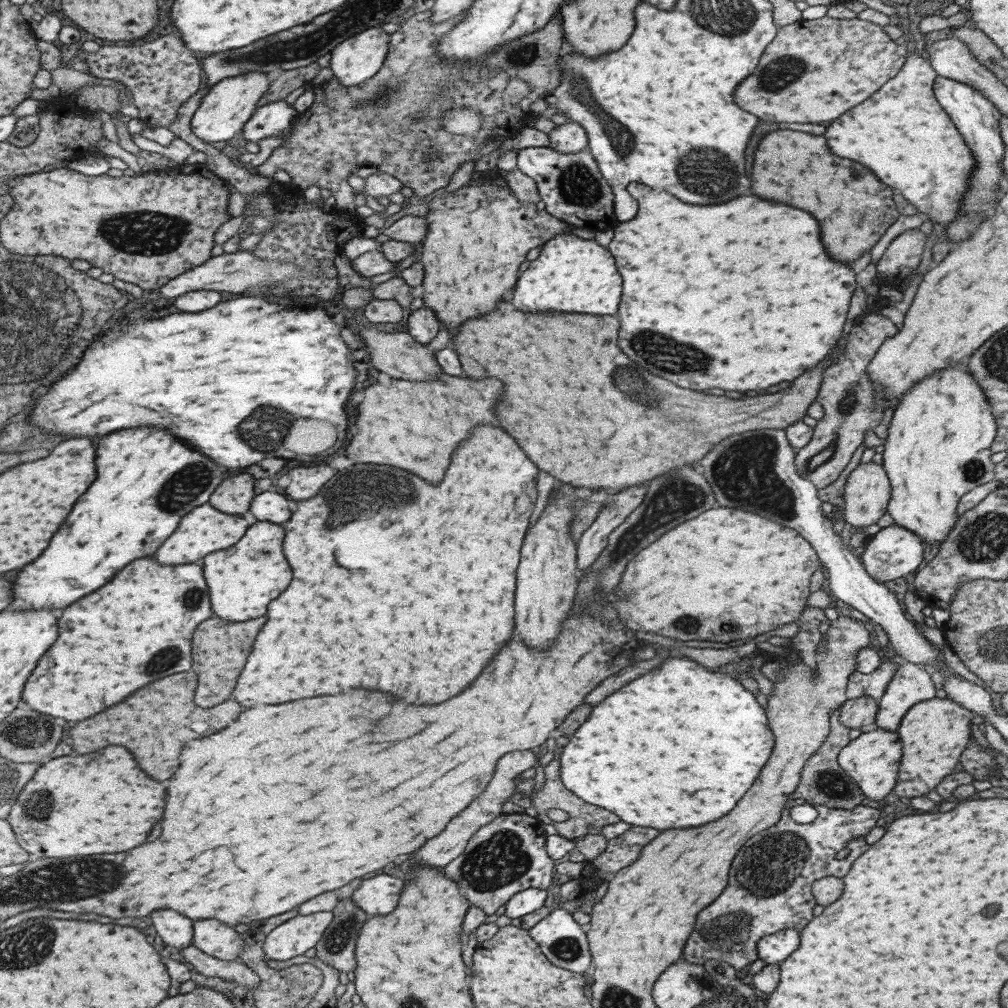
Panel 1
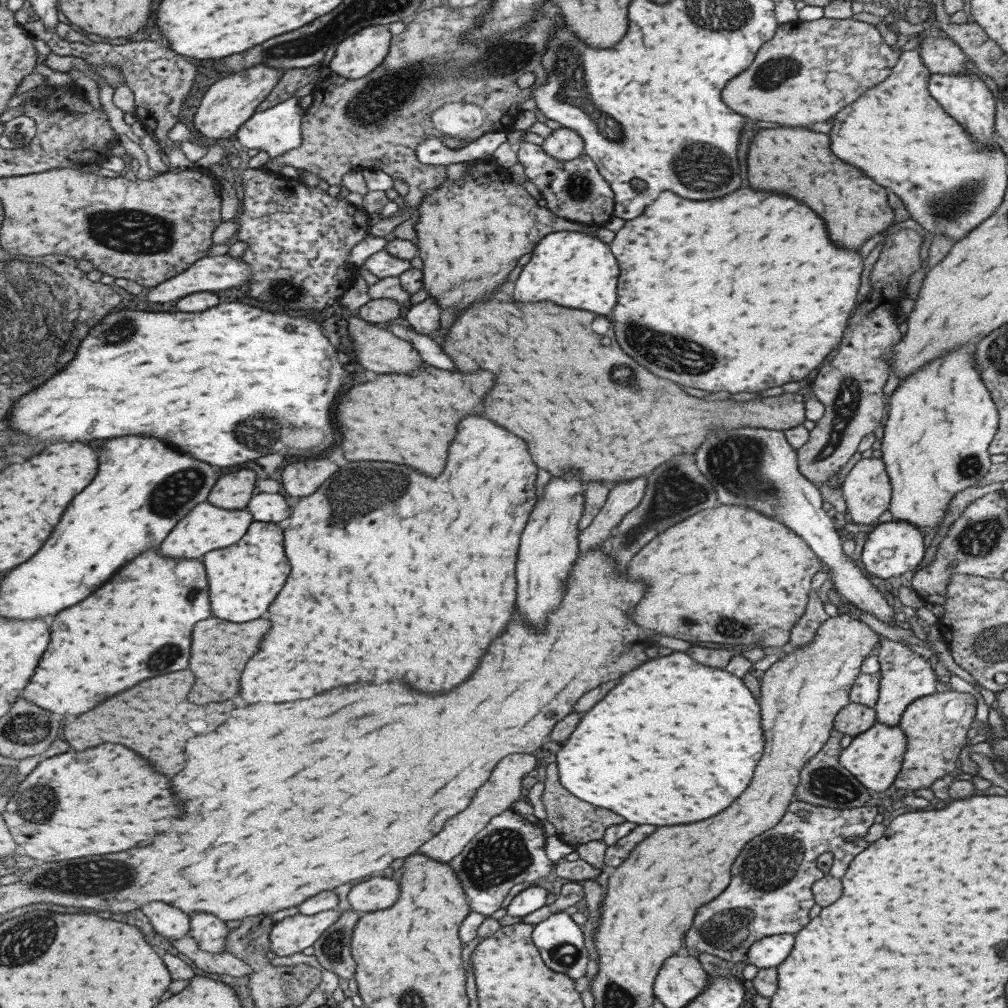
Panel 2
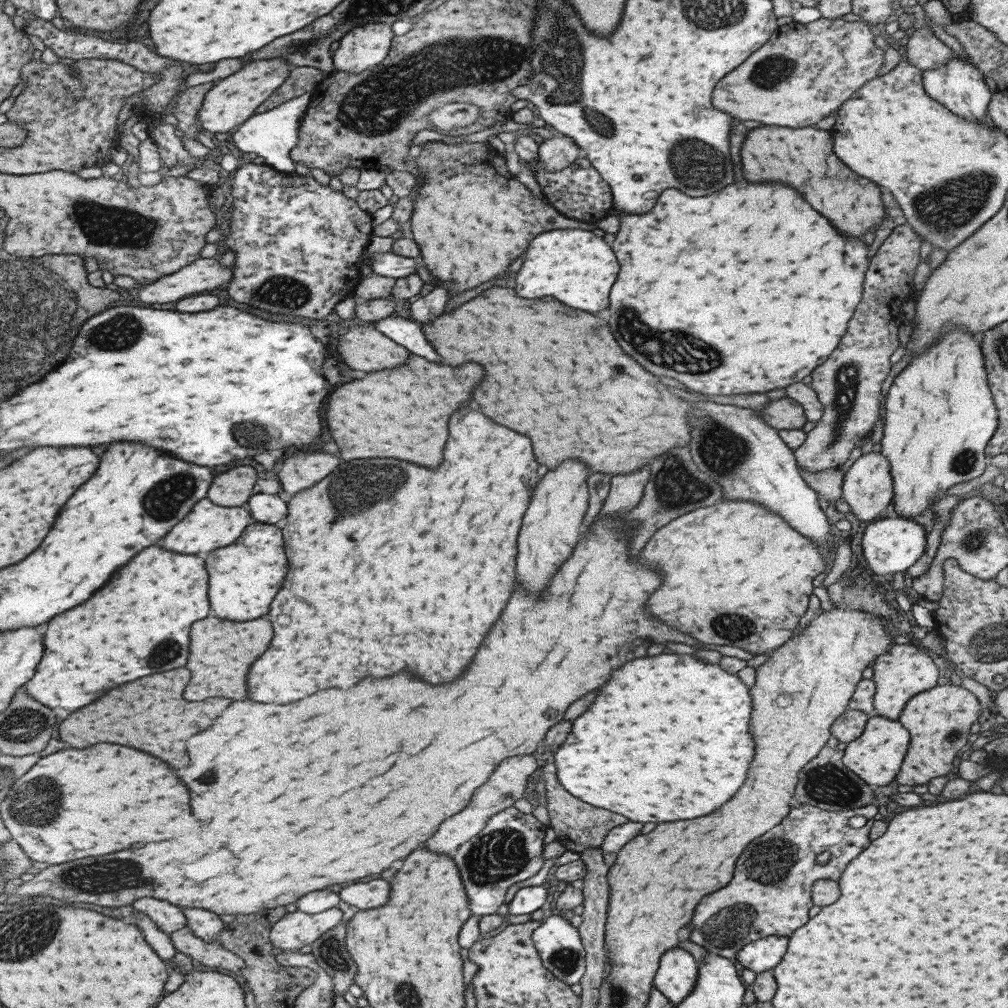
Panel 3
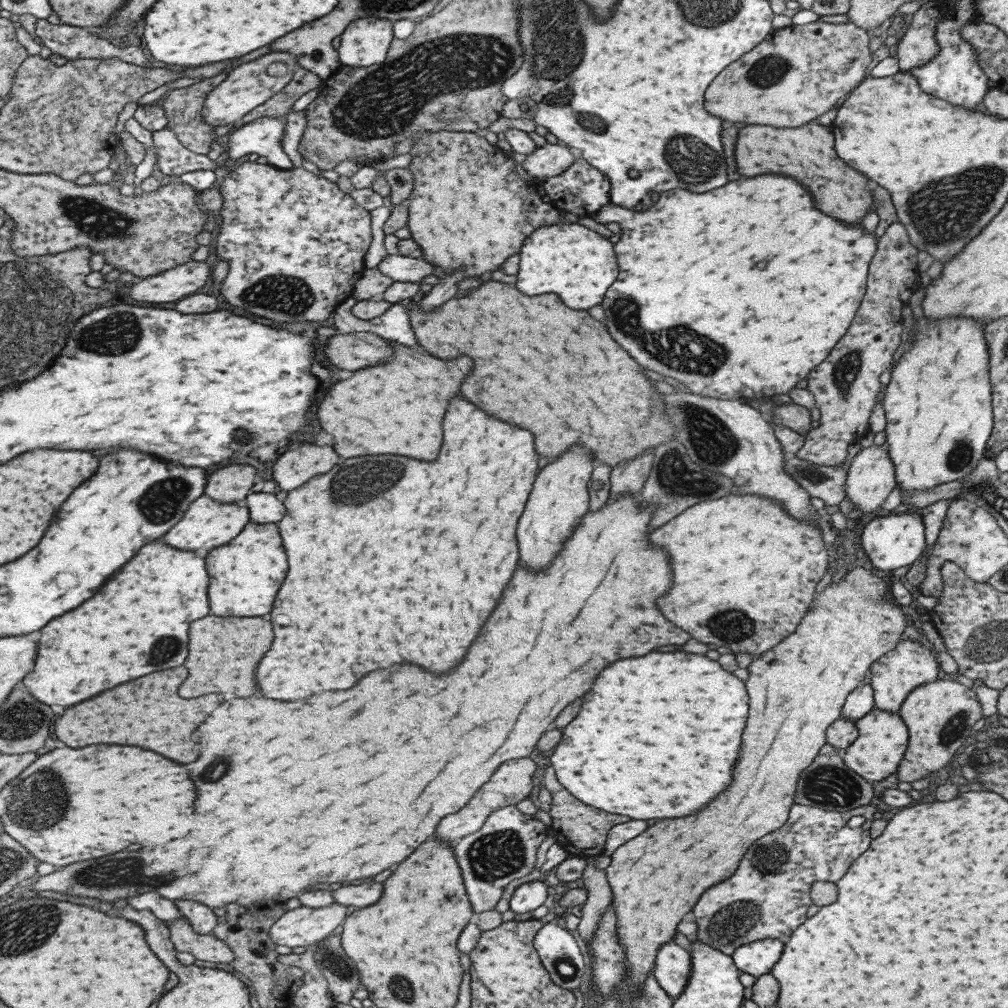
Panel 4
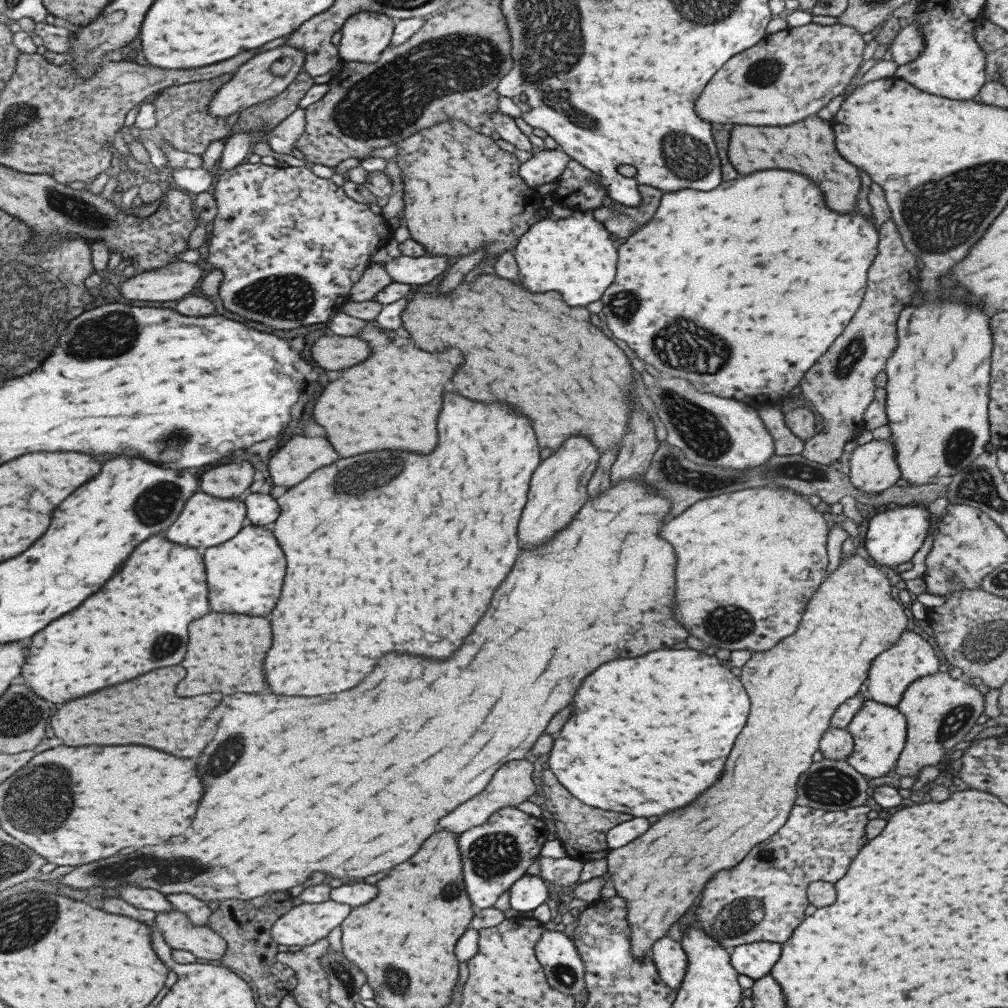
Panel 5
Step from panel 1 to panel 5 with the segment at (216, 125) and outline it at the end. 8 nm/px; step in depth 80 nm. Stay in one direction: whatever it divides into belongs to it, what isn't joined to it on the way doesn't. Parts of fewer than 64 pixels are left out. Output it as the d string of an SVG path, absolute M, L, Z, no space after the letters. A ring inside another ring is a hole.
M279 45L273 49L256 54L247 61L247 64L240 66L239 71L234 74L233 79L227 82L221 90L218 90L218 94L214 96L214 100L210 103L211 114L214 117L227 118L227 116L231 116L235 112L243 112L251 105L265 102L268 98L277 96L281 91L286 90L286 87L302 72L304 58L306 58L306 54L302 50L287 45ZM283 56L291 58L291 68L285 74L277 76L269 68L271 68L271 64L275 60L279 60Z

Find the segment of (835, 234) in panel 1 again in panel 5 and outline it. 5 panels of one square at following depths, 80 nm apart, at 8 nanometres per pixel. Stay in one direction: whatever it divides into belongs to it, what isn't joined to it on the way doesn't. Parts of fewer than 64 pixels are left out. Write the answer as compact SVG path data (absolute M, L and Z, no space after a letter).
M805 118L797 124L781 126L781 128L755 128L755 126L733 126L729 130L729 146L727 158L731 166L741 172L749 174L755 170L767 168L783 168L805 174L813 180L821 192L827 208L833 212L851 212L855 208L855 194L859 192L859 172L853 164L845 162L833 144L831 126L821 118Z

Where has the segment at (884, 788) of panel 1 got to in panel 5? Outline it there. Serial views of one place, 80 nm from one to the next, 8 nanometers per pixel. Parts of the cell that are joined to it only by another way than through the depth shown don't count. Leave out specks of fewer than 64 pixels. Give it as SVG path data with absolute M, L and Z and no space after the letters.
M865 699L847 723L846 731L851 735L853 746L845 762L855 772L877 781L894 769L906 739L906 720L896 708Z

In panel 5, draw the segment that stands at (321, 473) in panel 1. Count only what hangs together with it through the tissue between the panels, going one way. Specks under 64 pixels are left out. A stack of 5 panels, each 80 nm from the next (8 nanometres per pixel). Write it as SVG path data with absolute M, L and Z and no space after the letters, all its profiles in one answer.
M291 435L268 459L267 468L274 485L289 489L313 471L337 460L329 442L321 436Z

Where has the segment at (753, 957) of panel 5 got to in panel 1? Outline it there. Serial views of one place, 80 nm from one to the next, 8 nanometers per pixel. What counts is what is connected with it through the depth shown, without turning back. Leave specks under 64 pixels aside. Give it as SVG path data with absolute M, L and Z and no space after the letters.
M787 928L762 936L756 942L756 955L764 964L778 964L797 948L799 936L794 928Z

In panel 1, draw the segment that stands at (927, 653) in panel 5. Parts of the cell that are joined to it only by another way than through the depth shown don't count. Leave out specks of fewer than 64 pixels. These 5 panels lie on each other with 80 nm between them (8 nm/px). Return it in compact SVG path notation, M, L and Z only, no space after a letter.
M869 620L867 622L875 632L875 640L881 645L879 652L880 656L884 656L885 660L892 662L896 666L893 676L890 676L889 682L887 683L885 692L880 696L877 701L877 712L872 724L873 727L879 727L880 729L886 730L887 732L893 732L898 727L901 718L907 709L913 704L917 704L922 700L929 700L935 696L935 688L931 682L933 677L930 677L921 665L913 664L912 662L906 661L903 657L900 657L894 648L890 645L885 631L878 625Z

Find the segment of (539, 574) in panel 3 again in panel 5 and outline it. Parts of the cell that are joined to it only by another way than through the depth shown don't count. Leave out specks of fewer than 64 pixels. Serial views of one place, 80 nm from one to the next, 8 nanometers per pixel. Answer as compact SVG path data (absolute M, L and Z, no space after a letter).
M569 436L549 458L539 462L533 476L529 478L527 504L517 524L517 538L523 542L523 548L529 550L533 546L539 546L541 540L551 538L581 508L581 504L587 498L585 486L595 470L597 458L599 458L599 452L589 442L589 438Z

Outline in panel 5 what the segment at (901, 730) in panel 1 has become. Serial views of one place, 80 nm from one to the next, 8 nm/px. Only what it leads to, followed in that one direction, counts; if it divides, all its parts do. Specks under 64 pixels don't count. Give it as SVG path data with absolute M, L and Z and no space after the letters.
M942 668L908 684L895 708L905 717L906 739L894 771L899 776L915 776L925 766L935 767L945 752L961 742L983 712L983 695L973 685L966 684L963 675L952 678Z

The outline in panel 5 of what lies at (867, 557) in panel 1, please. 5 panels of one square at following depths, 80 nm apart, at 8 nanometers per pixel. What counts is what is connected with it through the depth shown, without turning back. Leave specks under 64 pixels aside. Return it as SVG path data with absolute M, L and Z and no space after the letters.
M909 504L866 517L860 539L863 541L867 556L871 557L875 563L885 566L896 567L909 562L928 534L929 514L927 507L928 505Z

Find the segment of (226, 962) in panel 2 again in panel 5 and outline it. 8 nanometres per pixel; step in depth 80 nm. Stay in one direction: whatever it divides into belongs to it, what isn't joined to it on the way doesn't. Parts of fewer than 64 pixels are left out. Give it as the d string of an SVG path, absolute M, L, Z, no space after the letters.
M171 909L169 912L156 913L156 927L164 934L168 946L173 949L185 949L198 958L207 960L222 960L222 956L227 952L228 942L217 934L209 925L197 926L191 919L179 909Z

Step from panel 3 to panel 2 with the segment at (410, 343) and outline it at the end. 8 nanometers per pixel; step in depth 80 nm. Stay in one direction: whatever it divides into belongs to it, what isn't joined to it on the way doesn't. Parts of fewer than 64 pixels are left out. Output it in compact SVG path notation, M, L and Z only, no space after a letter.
M387 321L385 328L395 334L397 338L406 340L417 351L422 361L427 365L443 370L453 370L453 362L447 358L447 355L440 349L434 341L433 336L425 336L417 331L411 325L402 326L401 324L391 324Z

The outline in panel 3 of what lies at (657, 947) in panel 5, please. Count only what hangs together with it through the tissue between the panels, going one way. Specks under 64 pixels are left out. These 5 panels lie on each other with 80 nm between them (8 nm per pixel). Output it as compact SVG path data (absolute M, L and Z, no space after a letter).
M682 948L667 949L659 957L652 987L677 1006L687 994L691 994L697 980L697 961Z

